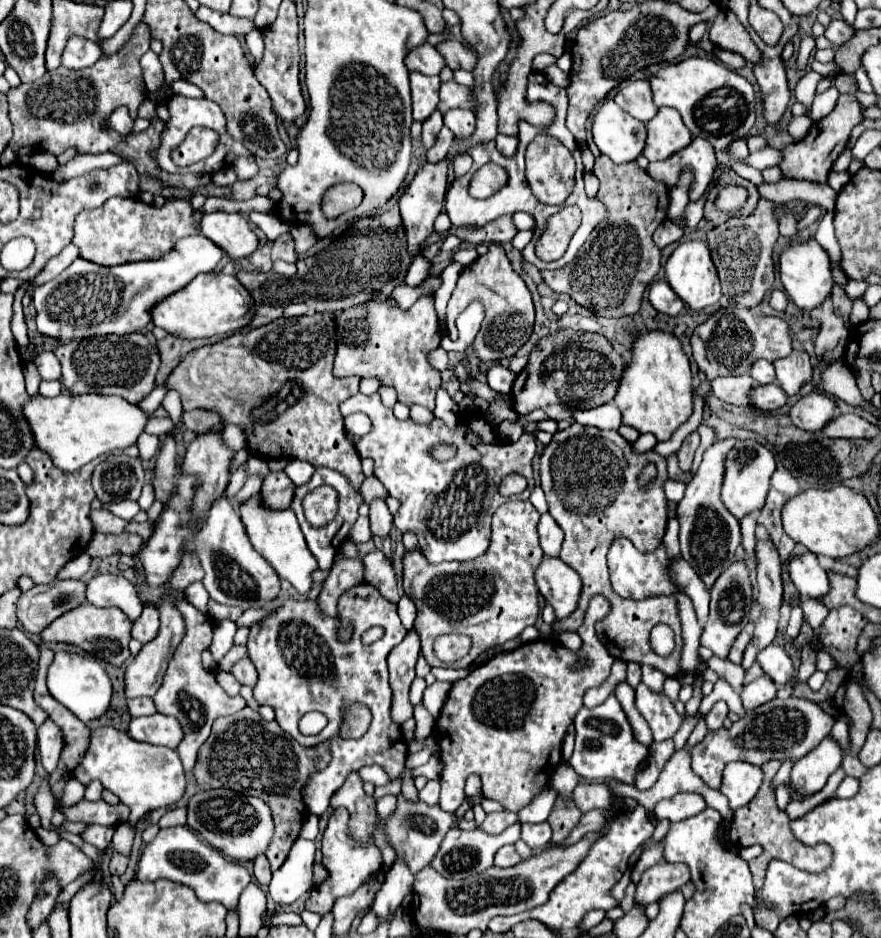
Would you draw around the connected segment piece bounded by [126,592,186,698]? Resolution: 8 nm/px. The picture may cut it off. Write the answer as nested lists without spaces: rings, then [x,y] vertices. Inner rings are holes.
[[[164,592],[164,596],[160,598],[160,604],[158,604],[160,606],[160,632],[152,642],[142,646],[142,650],[138,652],[138,656],[132,660],[132,664],[126,670],[126,696],[128,698],[154,696],[158,692],[158,686],[162,686],[166,666],[186,632],[186,622],[182,618],[182,614],[178,612],[178,608],[174,608],[174,600],[176,600],[174,594]]]

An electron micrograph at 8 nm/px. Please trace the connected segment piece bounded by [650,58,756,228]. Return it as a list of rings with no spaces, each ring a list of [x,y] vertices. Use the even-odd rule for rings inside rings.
[[[686,58],[678,64],[670,64],[670,66],[662,68],[656,76],[652,76],[650,84],[652,84],[652,92],[654,92],[654,104],[676,108],[680,112],[684,124],[692,132],[692,136],[706,138],[716,150],[718,164],[724,166],[722,170],[714,172],[714,178],[708,186],[706,194],[696,202],[690,201],[686,207],[686,226],[697,228],[703,219],[708,192],[712,190],[712,186],[718,184],[720,174],[724,170],[732,168],[732,156],[728,154],[730,144],[740,140],[742,136],[746,136],[748,130],[756,122],[756,102],[754,102],[756,92],[754,92],[754,86],[746,78],[728,70],[724,64],[720,64],[714,58]]]

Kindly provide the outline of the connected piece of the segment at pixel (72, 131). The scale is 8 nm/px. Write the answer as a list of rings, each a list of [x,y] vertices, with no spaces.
[[[142,20],[124,48],[112,56],[102,56],[94,66],[82,68],[82,70],[66,70],[66,68],[56,68],[46,72],[38,82],[32,84],[22,84],[8,94],[8,116],[14,128],[14,136],[10,140],[10,148],[14,150],[16,156],[22,154],[36,154],[42,150],[60,156],[68,148],[76,148],[78,154],[102,154],[102,152],[112,152],[122,156],[124,160],[132,162],[136,168],[142,166],[146,168],[142,176],[148,176],[152,180],[162,182],[162,186],[168,188],[186,188],[194,190],[198,186],[206,186],[212,175],[208,173],[187,173],[170,174],[164,170],[158,170],[154,166],[154,158],[150,158],[150,150],[159,147],[161,142],[161,132],[164,122],[155,118],[155,123],[151,124],[144,134],[130,134],[122,136],[116,134],[114,130],[108,130],[104,126],[104,120],[110,116],[110,112],[118,106],[128,106],[130,116],[136,118],[138,106],[146,98],[146,86],[144,86],[144,76],[140,68],[140,56],[148,50],[150,42],[150,28]]]

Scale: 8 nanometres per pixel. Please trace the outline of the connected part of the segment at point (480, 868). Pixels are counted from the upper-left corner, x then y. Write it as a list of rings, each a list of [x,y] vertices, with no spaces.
[[[516,822],[514,826],[508,826],[502,834],[498,836],[492,836],[492,834],[486,834],[482,832],[480,828],[472,830],[472,832],[466,832],[466,830],[460,830],[460,828],[452,828],[446,838],[442,840],[442,846],[438,850],[438,854],[432,858],[430,866],[440,872],[444,878],[470,878],[470,876],[476,876],[480,872],[484,872],[486,868],[490,868],[494,864],[494,854],[500,846],[504,844],[514,844],[518,838],[520,838],[520,822]]]

